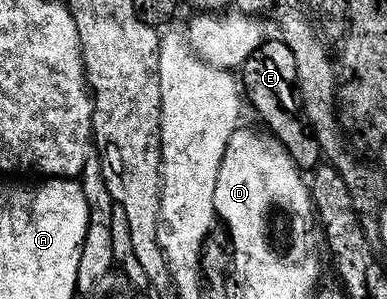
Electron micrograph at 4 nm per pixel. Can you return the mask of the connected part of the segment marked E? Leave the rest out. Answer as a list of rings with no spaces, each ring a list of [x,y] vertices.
[[[268,37],[247,57],[241,67],[241,90],[251,101],[255,114],[266,129],[283,145],[300,171],[310,172],[320,165],[321,153],[314,132],[304,119],[296,90],[297,65],[293,54],[280,37]]]

